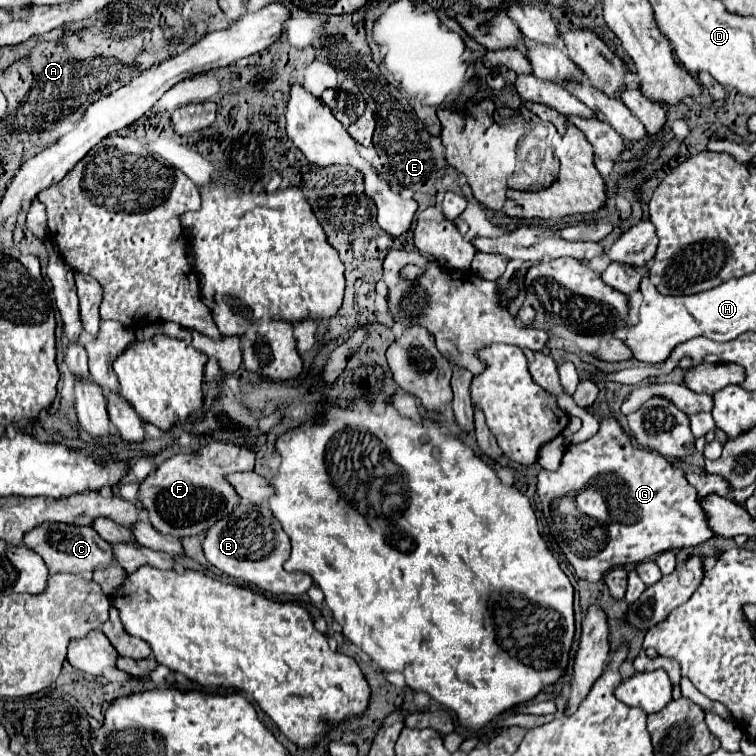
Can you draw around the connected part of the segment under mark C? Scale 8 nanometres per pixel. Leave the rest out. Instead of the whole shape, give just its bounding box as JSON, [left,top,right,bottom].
[24,523,112,573]

